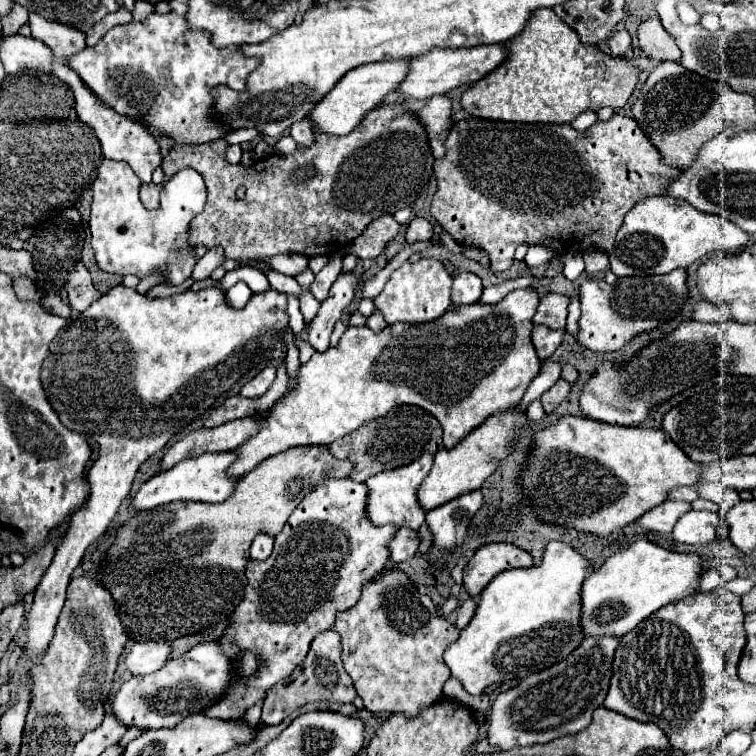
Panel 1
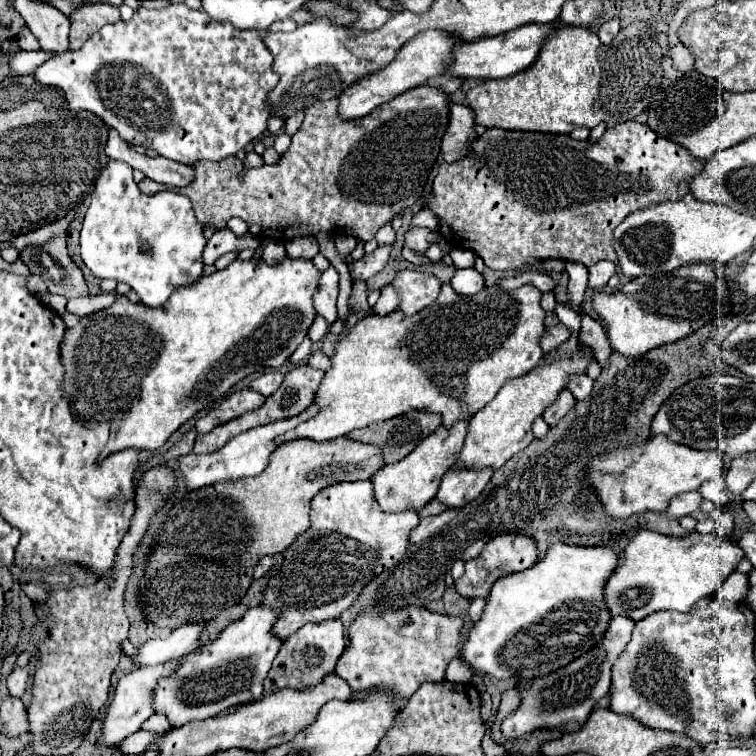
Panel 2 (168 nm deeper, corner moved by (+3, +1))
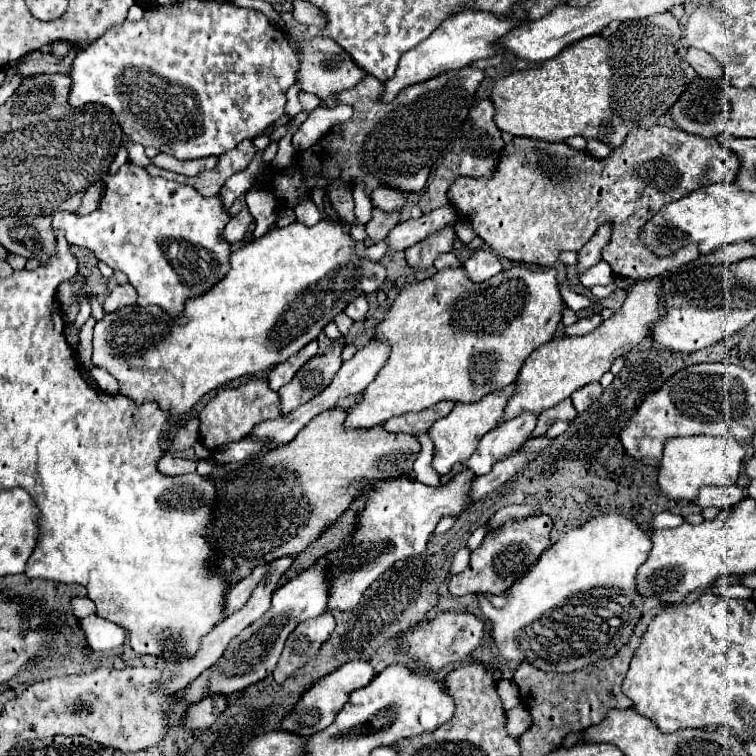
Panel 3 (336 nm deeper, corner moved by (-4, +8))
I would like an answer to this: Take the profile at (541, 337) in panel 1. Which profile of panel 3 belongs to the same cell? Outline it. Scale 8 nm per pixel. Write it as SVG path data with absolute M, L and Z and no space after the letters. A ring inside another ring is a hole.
M595 314L595 316L589 316L589 318L581 318L577 320L573 326L567 326L565 328L565 334L567 336L579 336L579 334L587 334L591 330L595 330L599 324L601 324L601 314Z

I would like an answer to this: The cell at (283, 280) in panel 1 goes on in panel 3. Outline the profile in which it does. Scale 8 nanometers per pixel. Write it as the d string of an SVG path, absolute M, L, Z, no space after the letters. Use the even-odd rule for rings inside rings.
M357 298L355 302L351 302L351 304L347 306L345 314L347 314L351 320L355 320L355 322L361 322L361 320L365 320L365 314L367 314L367 310L369 310L369 304L367 304L367 300L365 300L365 298Z

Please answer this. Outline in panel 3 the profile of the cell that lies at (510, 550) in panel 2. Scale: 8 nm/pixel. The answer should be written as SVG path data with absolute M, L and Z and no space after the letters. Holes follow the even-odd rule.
M537 514L529 518L509 518L501 528L491 530L483 544L471 552L471 562L469 566L461 572L455 574L449 582L449 592L453 596L463 596L463 594L503 594L511 584L515 584L541 556L541 552L549 546L549 532L553 528L553 520L547 514Z

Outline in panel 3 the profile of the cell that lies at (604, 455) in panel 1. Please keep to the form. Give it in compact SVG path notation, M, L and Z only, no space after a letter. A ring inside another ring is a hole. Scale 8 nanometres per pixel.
M691 436L671 438L665 444L659 468L659 486L669 498L697 500L703 486L731 486L739 480L745 460L745 448L733 436Z

